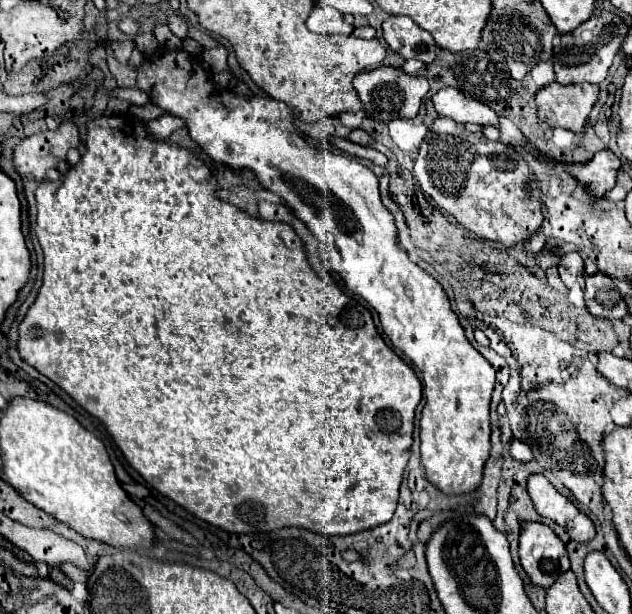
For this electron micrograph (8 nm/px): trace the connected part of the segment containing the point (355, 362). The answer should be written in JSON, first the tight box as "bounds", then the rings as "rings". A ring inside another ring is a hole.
{"bounds":[18,113,422,537],"rings":[[[126,113],[126,115],[100,115],[94,117],[86,123],[86,149],[80,157],[80,161],[76,165],[68,165],[68,169],[64,173],[60,173],[58,179],[44,179],[34,197],[36,197],[36,207],[38,207],[38,217],[36,217],[36,235],[40,241],[40,247],[44,251],[44,277],[42,277],[42,287],[38,291],[36,301],[30,305],[26,317],[22,319],[20,327],[18,327],[18,353],[20,357],[36,367],[42,375],[46,375],[48,379],[52,379],[60,389],[64,389],[80,407],[84,407],[90,415],[98,417],[108,433],[112,435],[112,439],[116,441],[118,449],[124,453],[126,461],[154,487],[158,489],[162,495],[170,497],[172,501],[176,501],[178,505],[182,505],[186,511],[190,511],[192,515],[228,531],[228,533],[266,533],[266,531],[274,531],[274,529],[282,529],[282,527],[302,527],[302,529],[310,529],[316,533],[322,533],[326,537],[332,535],[350,535],[350,533],[358,533],[364,529],[372,529],[376,525],[382,525],[386,521],[392,519],[394,515],[394,507],[398,503],[398,489],[400,489],[400,481],[402,481],[402,473],[404,467],[408,463],[410,457],[410,445],[412,445],[412,431],[414,431],[414,411],[422,399],[422,385],[420,379],[416,377],[416,373],[384,343],[384,339],[378,335],[376,325],[372,321],[372,315],[366,307],[362,307],[360,303],[352,303],[350,297],[346,297],[338,287],[334,285],[326,285],[318,273],[310,267],[302,241],[296,235],[296,231],[280,221],[260,221],[256,217],[250,217],[246,211],[220,201],[216,197],[216,177],[212,175],[210,167],[200,161],[196,155],[192,155],[188,149],[180,147],[178,143],[172,141],[162,141],[162,139],[154,139],[144,121],[136,119],[134,115]]]}

